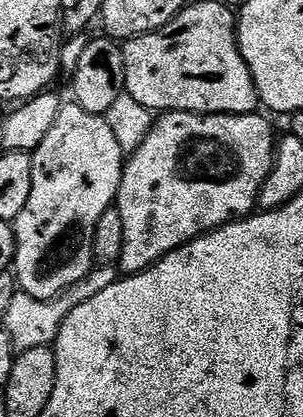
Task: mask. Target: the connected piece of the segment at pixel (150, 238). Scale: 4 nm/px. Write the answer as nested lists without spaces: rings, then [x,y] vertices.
[[[169,111],[152,122],[145,139],[124,162],[121,185],[113,204],[114,210],[121,213],[125,228],[125,241],[117,264],[124,276],[139,275],[179,247],[226,223],[246,219],[256,210],[259,190],[265,177],[269,177],[277,146],[277,134],[270,121],[261,116],[259,113],[194,115],[188,111]]]

